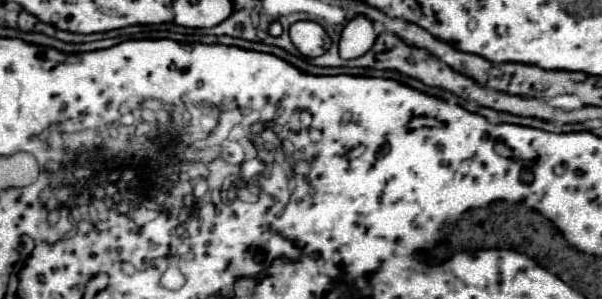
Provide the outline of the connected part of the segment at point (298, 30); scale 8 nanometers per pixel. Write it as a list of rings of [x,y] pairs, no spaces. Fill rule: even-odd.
[[[296,22],[290,26],[290,38],[296,50],[306,58],[322,56],[330,48],[330,38],[318,22]]]

